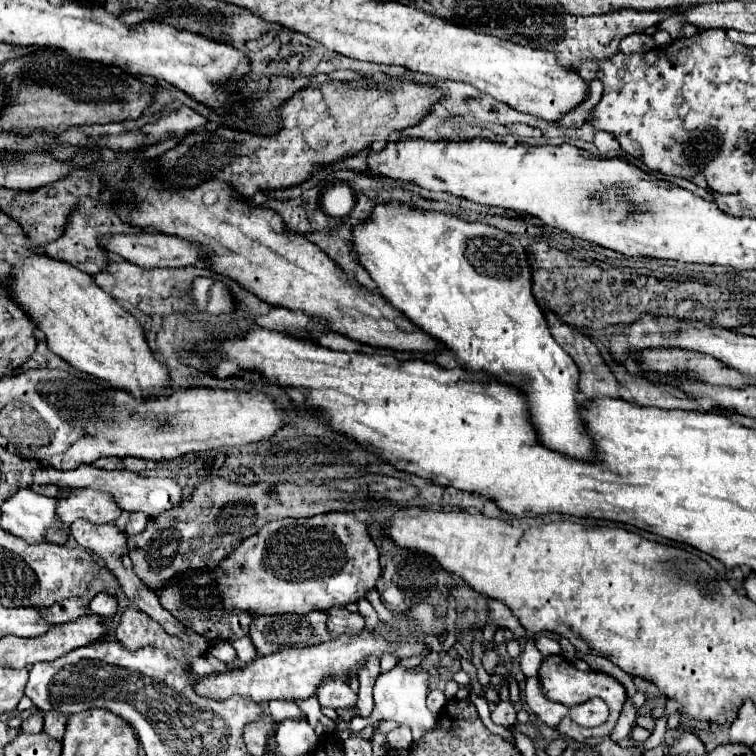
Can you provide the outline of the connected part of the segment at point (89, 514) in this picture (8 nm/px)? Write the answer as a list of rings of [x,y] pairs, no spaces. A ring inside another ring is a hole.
[[[83,488],[69,494],[65,500],[59,500],[57,514],[59,518],[71,526],[77,518],[87,518],[93,524],[107,524],[115,522],[121,516],[121,508],[115,504],[115,498],[107,492]]]

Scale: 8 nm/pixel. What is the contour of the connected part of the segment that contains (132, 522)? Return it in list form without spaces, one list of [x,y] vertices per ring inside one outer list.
[[[131,514],[131,518],[129,518],[129,524],[127,524],[127,534],[131,536],[131,534],[141,534],[143,530],[145,530],[145,526],[147,526],[147,522],[149,522],[149,518],[145,516],[145,514]]]

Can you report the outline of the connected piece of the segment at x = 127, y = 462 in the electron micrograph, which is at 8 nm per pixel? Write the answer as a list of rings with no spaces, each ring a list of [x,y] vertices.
[[[125,458],[125,460],[123,460],[123,468],[129,470],[129,472],[143,472],[143,470],[155,468],[155,466],[157,466],[155,462],[141,460],[141,458]]]

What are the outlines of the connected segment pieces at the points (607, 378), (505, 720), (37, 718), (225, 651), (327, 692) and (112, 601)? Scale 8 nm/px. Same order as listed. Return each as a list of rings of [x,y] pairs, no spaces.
[[[547,312],[547,322],[549,322],[553,338],[559,342],[559,346],[567,354],[571,354],[571,358],[579,366],[579,372],[581,372],[579,390],[581,390],[581,394],[585,398],[597,398],[597,396],[619,398],[621,384],[615,380],[613,372],[605,366],[595,344],[591,340],[587,340],[583,334],[575,332],[565,322],[561,322],[551,312]]]
[[[507,700],[507,702],[499,702],[495,706],[495,710],[491,712],[491,720],[495,724],[503,724],[503,726],[515,726],[517,724],[517,718],[515,718],[515,708],[513,704]]]
[[[35,714],[27,720],[23,720],[23,726],[21,726],[21,732],[27,732],[27,734],[37,734],[43,730],[43,716],[41,714]]]
[[[215,642],[209,652],[211,652],[215,658],[219,658],[219,660],[223,660],[223,662],[227,662],[227,664],[237,658],[237,654],[235,654],[235,650],[231,648],[229,642]]]
[[[331,678],[317,688],[317,700],[323,708],[353,708],[357,694],[349,688],[349,684]]]
[[[97,594],[97,596],[91,600],[91,604],[89,604],[89,610],[91,610],[95,616],[101,616],[101,618],[107,622],[109,630],[113,630],[113,626],[115,626],[113,616],[115,616],[117,608],[119,608],[119,606],[117,606],[117,598],[107,596],[107,594]]]

